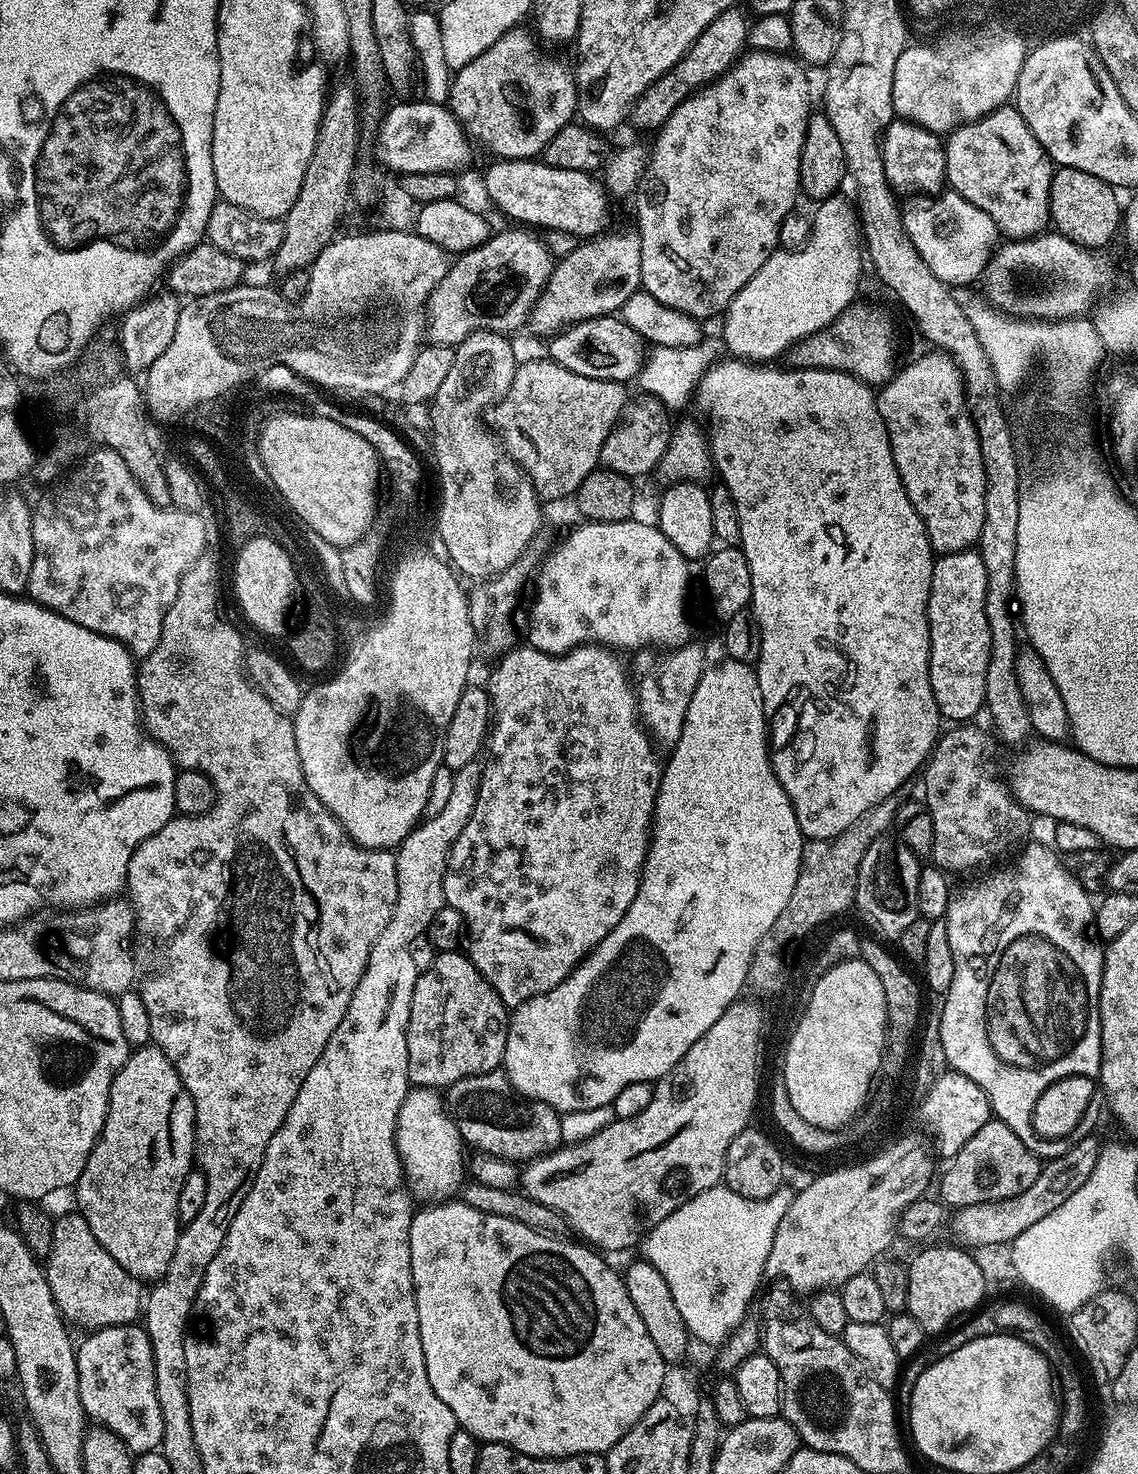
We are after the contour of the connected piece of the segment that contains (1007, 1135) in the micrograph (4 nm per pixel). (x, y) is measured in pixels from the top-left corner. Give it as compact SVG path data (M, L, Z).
M989 1118L986 1126L982 1126L982 1130L978 1130L978 1134L974 1134L974 1138L970 1138L970 1142L966 1142L966 1146L962 1146L947 1163L948 1169L945 1172L943 1169L938 1176L938 1196L952 1210L1014 1198L1034 1185L1042 1167L1041 1157L1033 1154L1010 1126L995 1118Z

